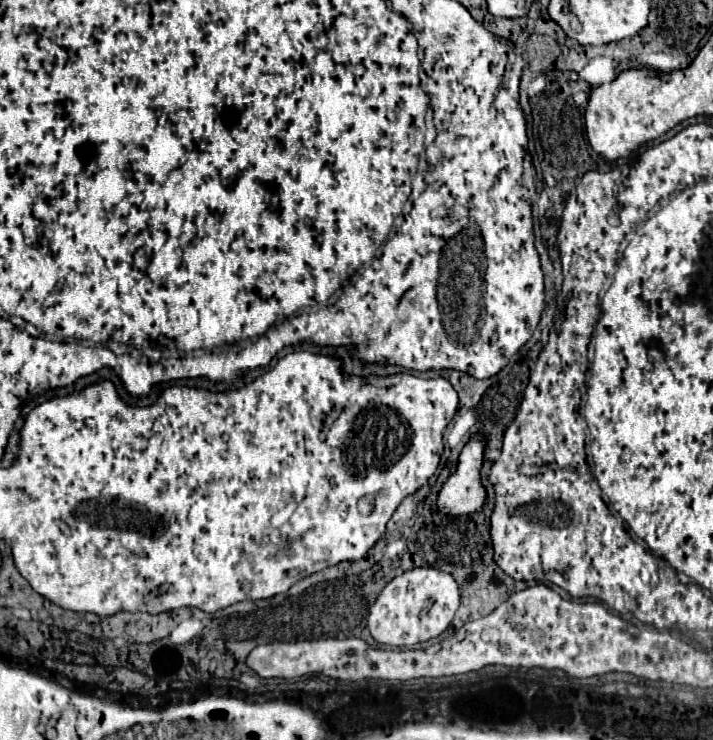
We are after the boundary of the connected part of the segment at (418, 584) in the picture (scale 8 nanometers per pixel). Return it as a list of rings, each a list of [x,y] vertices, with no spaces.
[[[415,568],[395,576],[369,610],[367,626],[375,642],[387,646],[415,646],[447,630],[459,608],[459,590],[451,574],[435,568]]]

